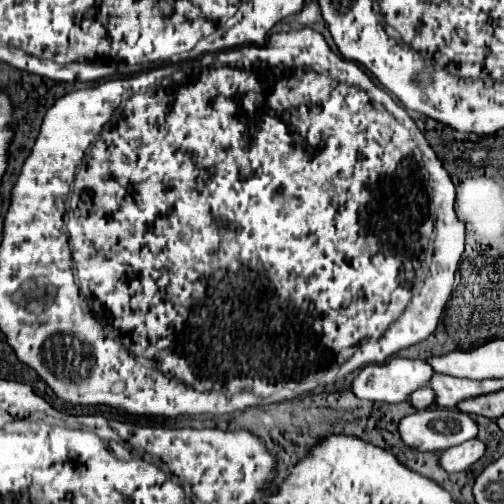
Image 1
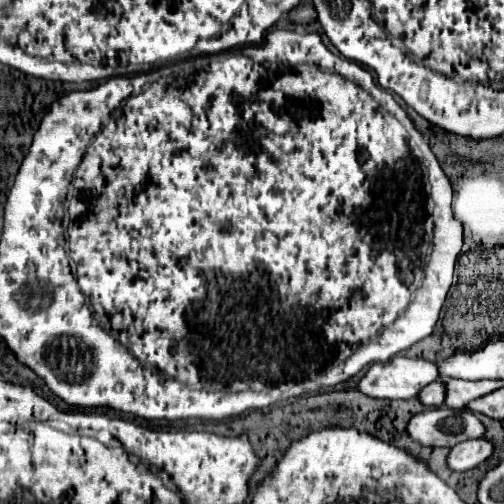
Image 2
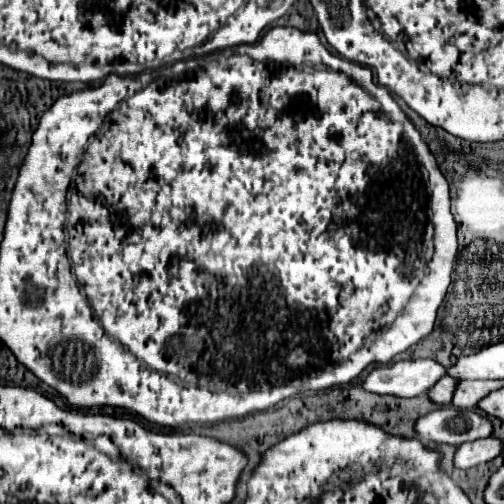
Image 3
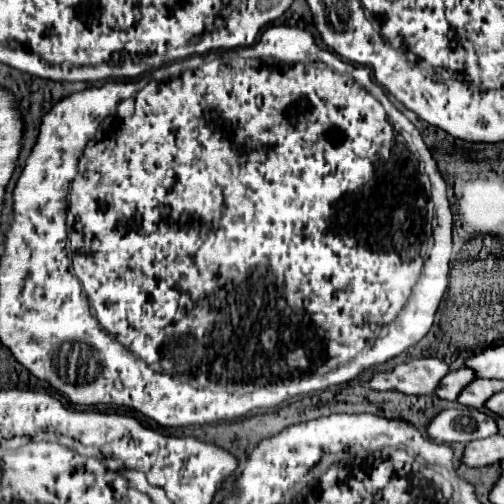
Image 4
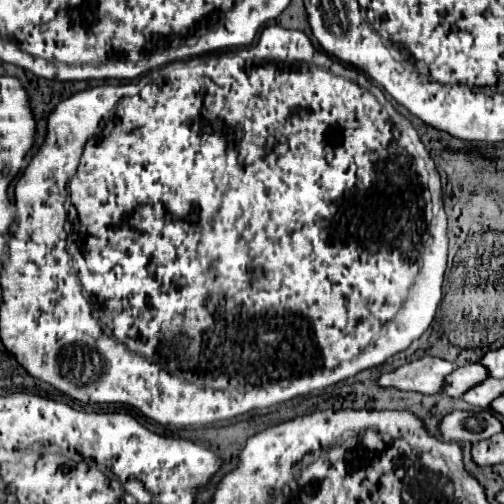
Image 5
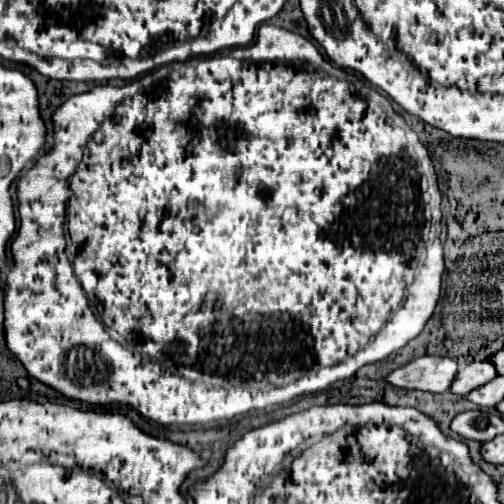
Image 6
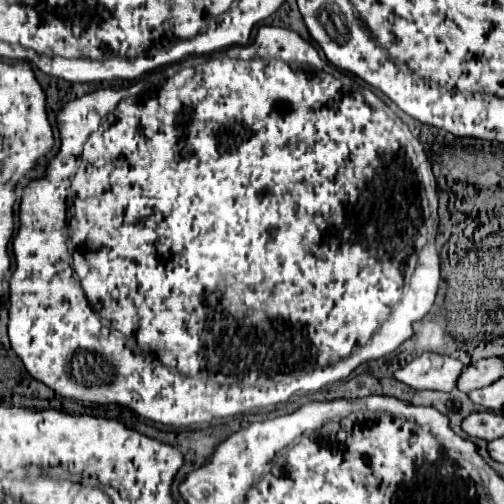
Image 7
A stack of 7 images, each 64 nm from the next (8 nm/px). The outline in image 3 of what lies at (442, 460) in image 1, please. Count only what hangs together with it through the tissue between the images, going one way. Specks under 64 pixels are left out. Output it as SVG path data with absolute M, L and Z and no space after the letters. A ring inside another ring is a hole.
M492 436L474 440L474 442L464 442L458 446L454 454L454 466L462 470L474 468L478 464L494 460L500 454L500 450L502 450L502 442Z

